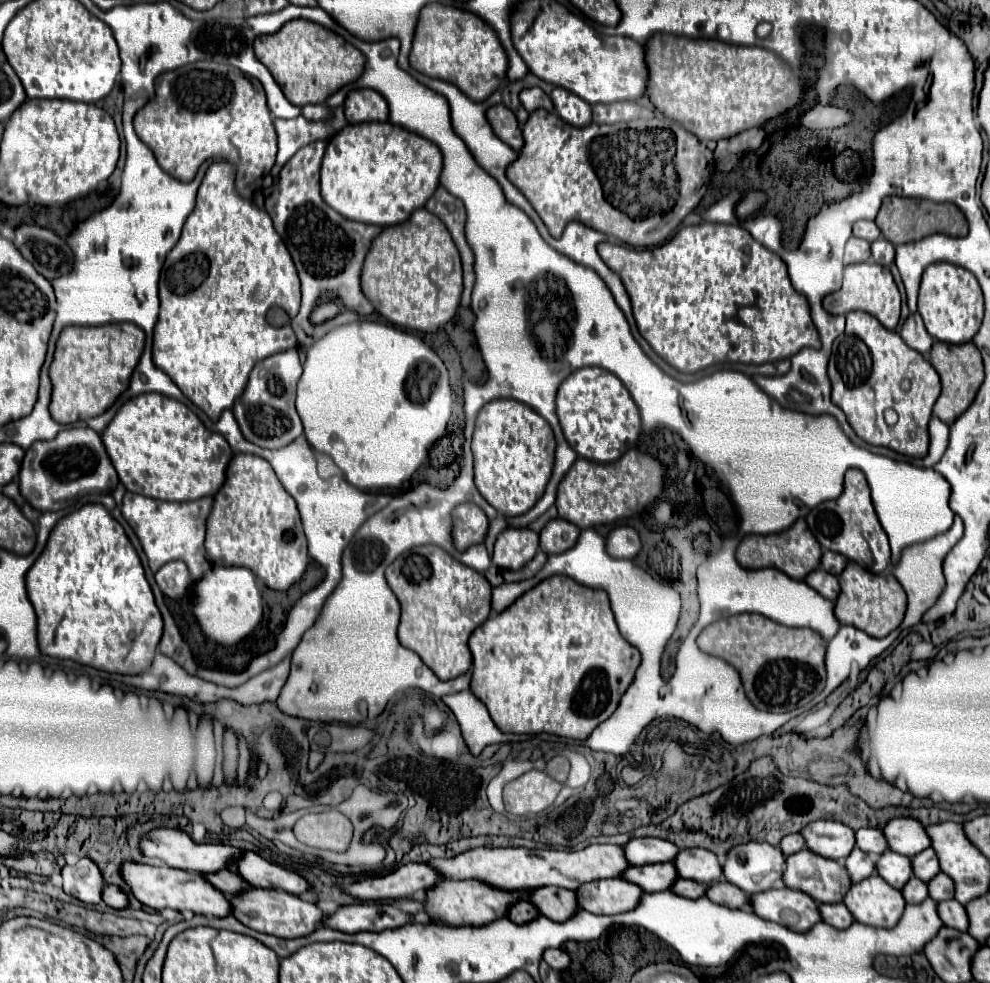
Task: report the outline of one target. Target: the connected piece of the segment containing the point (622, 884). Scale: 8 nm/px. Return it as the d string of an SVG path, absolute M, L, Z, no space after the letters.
M625 879L615 881L591 881L591 885L583 885L579 891L579 905L583 905L585 911L597 913L597 915L615 915L631 911L639 905L645 891L629 883Z

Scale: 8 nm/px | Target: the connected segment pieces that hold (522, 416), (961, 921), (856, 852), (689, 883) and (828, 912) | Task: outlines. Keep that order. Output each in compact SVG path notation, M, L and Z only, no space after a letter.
M497 399L487 403L475 423L473 455L475 455L475 485L479 493L505 517L527 513L543 495L555 461L555 437L549 423L537 415L529 405L513 399Z
M955 899L939 903L939 917L943 919L943 923L945 923L947 927L953 927L953 929L967 931L967 927L969 927L967 911L965 911L965 907L963 907L959 901L955 901Z
M855 847L845 861L845 867L847 867L853 883L857 883L875 873L875 859L871 855L867 855L865 851L861 851L859 847Z
M679 879L675 881L675 885L671 887L671 891L687 897L687 899L699 899L699 897L705 897L709 885L703 885L703 883L697 883L693 879Z
M835 903L835 905L819 905L821 909L821 917L825 923L837 927L837 929L847 929L855 917L849 913L849 909L843 905L843 903Z

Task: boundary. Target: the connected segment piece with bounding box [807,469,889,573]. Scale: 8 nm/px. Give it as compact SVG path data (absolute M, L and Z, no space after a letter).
M849 469L845 473L845 489L839 495L839 499L825 501L819 507L811 509L807 515L807 525L815 533L815 539L821 547L837 551L873 573L881 573L889 565L889 541L877 521L869 485L861 469Z

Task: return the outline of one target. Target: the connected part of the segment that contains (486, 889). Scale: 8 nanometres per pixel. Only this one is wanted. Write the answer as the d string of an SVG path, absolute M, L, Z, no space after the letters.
M447 879L447 881L441 881L439 887L433 887L431 891L427 891L425 911L431 919L439 917L443 923L449 923L449 925L485 925L489 921L505 917L511 905L515 905L521 899L529 899L529 895L531 895L529 889L505 891L505 889L495 889L493 885L487 885L477 879L465 879L465 881Z

